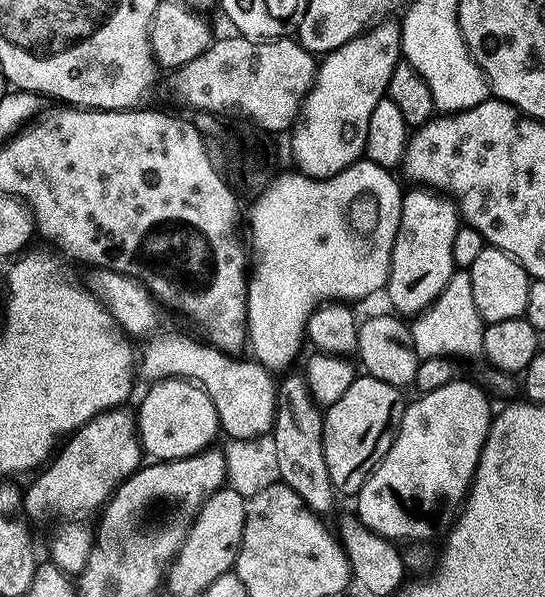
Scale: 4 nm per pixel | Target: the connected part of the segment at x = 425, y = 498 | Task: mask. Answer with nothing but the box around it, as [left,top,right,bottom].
[355,379,489,543]

